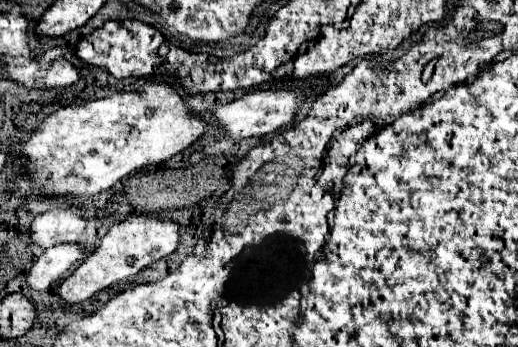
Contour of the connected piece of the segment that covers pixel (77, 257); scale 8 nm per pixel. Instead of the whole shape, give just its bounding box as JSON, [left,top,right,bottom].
[28,243,88,291]

